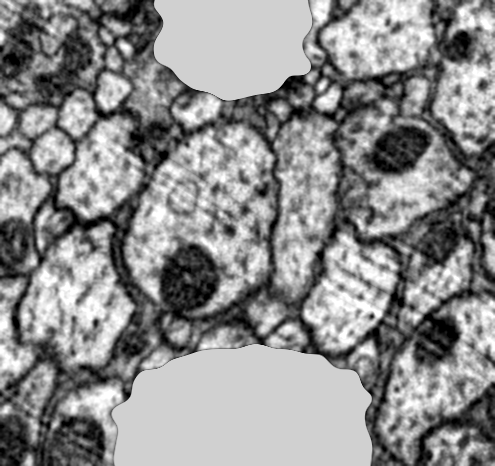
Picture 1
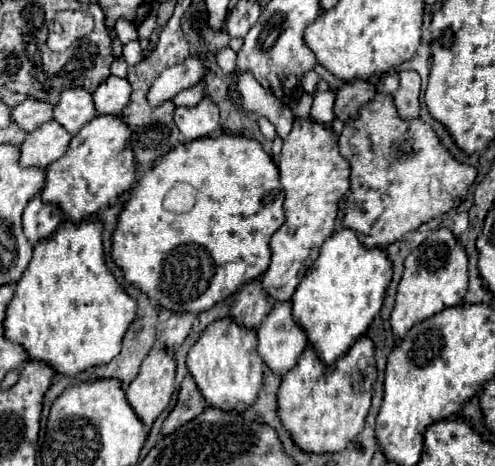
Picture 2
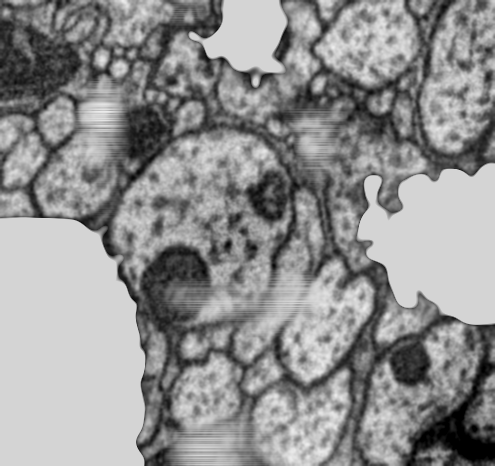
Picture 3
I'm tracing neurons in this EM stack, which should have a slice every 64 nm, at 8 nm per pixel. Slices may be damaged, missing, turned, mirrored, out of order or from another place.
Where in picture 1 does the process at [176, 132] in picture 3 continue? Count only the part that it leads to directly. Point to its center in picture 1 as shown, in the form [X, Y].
[193, 109]

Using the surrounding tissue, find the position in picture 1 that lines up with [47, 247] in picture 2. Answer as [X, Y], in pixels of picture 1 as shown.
[57, 249]

